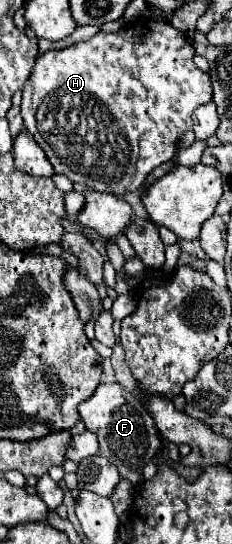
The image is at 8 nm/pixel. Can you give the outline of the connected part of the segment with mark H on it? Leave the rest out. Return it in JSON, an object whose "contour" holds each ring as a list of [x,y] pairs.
{"contour":[[[144,19],[140,23],[134,23],[132,27],[124,27],[116,33],[96,33],[92,39],[58,49],[58,51],[48,51],[42,57],[36,59],[36,65],[32,69],[30,79],[26,81],[24,89],[22,89],[22,119],[24,119],[24,127],[26,131],[34,137],[34,141],[44,149],[50,165],[54,167],[56,173],[66,175],[72,183],[82,183],[86,187],[90,187],[92,191],[106,191],[106,193],[114,193],[118,197],[122,197],[128,191],[136,191],[144,185],[146,177],[162,163],[170,161],[174,157],[174,153],[178,151],[178,139],[192,129],[192,111],[202,105],[208,103],[212,99],[212,87],[210,87],[210,77],[208,73],[202,73],[194,63],[194,47],[188,41],[188,37],[184,37],[178,29],[174,29],[168,21],[158,21],[158,19]]]}

